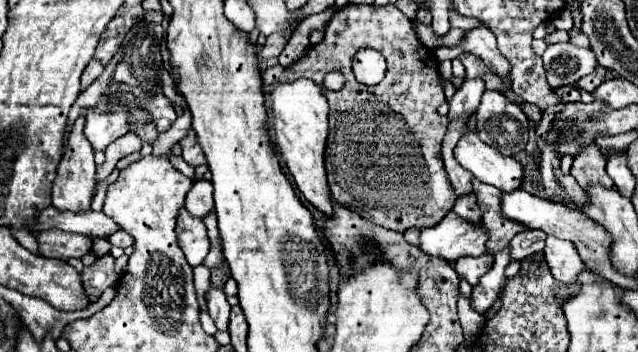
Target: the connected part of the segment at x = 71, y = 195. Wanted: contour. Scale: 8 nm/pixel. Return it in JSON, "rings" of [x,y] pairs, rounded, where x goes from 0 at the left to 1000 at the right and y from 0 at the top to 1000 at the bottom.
{"rings":[[[127,327],[111,366],[102,440],[89,474],[89,503],[83,514],[83,588],[92,599],[114,599],[114,605],[139,599],[149,554],[149,457],[146,457],[143,412],[130,384],[130,349],[133,349],[133,332]]]}

